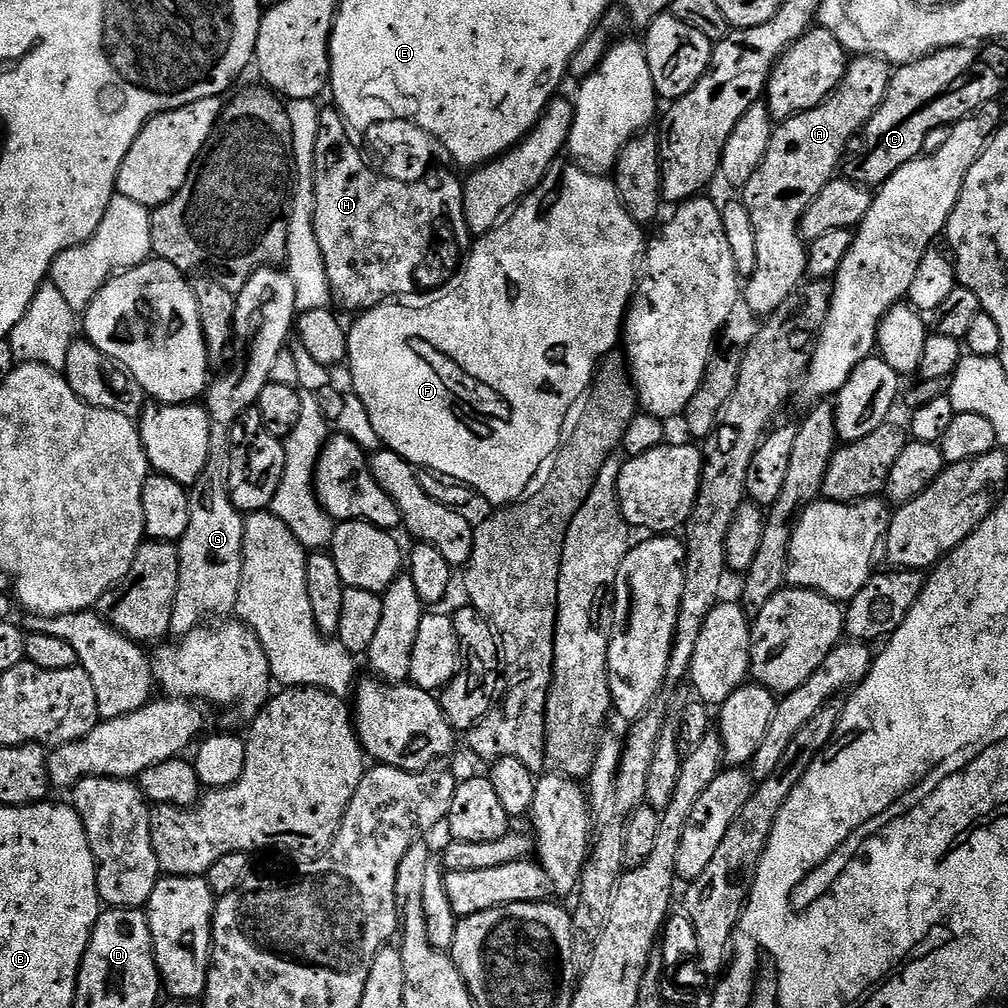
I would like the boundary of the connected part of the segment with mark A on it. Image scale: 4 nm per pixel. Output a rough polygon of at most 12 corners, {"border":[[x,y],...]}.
{"border":[[849,59],[824,103],[773,131],[742,189],[772,316],[805,283],[800,219],[882,106],[893,69]]}

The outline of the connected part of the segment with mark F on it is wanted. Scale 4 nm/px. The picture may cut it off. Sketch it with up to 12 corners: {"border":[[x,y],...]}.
{"border":[[557,162],[428,308],[348,328],[383,447],[507,506],[646,252]]}

